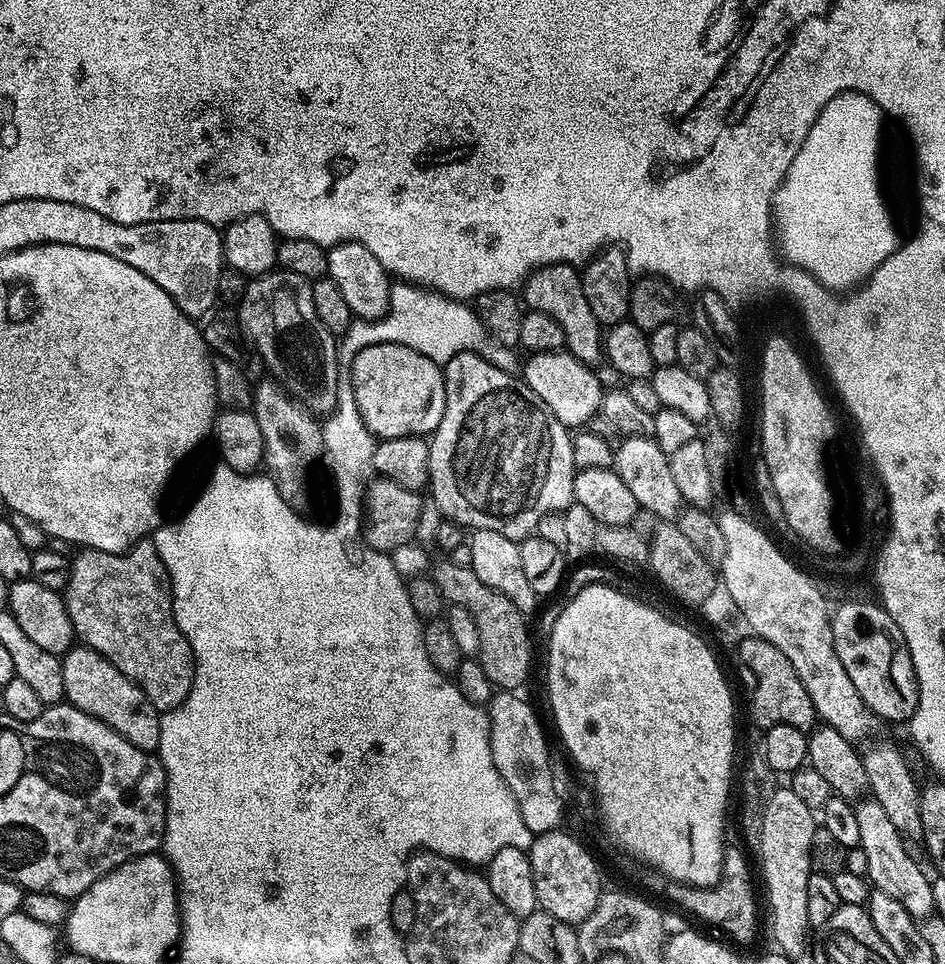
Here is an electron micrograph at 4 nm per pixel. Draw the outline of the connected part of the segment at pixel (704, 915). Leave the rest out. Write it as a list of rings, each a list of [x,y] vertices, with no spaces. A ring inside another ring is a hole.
[[[725,847],[724,872],[719,882],[711,888],[691,888],[688,884],[675,882],[667,886],[669,898],[682,911],[721,928],[729,936],[729,941],[737,940],[740,944],[748,944],[755,938],[756,931],[760,928],[760,912],[756,909],[756,892],[752,889],[752,872],[748,869],[748,860],[738,849]]]

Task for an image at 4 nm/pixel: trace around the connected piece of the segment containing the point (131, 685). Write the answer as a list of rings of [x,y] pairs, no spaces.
[[[87,646],[69,648],[62,657],[62,682],[67,703],[90,714],[144,752],[155,753],[159,749],[161,713],[148,701],[144,691],[105,656]]]

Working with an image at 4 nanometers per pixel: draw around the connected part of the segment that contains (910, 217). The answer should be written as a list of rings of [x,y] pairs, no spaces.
[[[852,84],[852,88],[840,88],[837,92],[832,92],[832,96],[828,96],[828,100],[824,100],[820,108],[816,108],[815,115],[812,116],[812,124],[808,124],[808,132],[804,132],[804,140],[796,144],[796,152],[792,152],[792,157],[786,158],[784,172],[780,172],[780,180],[776,180],[772,192],[768,192],[768,212],[764,212],[764,216],[768,216],[768,236],[764,236],[764,240],[768,240],[768,260],[772,260],[776,268],[788,268],[788,272],[800,272],[800,276],[808,276],[808,280],[812,280],[812,284],[816,284],[816,288],[820,288],[820,292],[825,292],[824,296],[832,300],[833,310],[848,308],[850,301],[860,300],[860,296],[864,296],[864,292],[872,288],[872,279],[880,272],[880,269],[886,269],[886,262],[880,260],[880,264],[872,264],[872,268],[868,268],[868,272],[864,272],[860,280],[852,280],[852,284],[828,284],[828,280],[820,280],[820,276],[816,276],[812,268],[804,268],[804,264],[796,264],[796,260],[792,260],[792,256],[784,252],[784,240],[780,240],[778,234],[776,199],[778,189],[788,184],[788,176],[792,176],[792,164],[800,160],[800,152],[804,152],[804,144],[808,144],[808,136],[812,136],[812,128],[816,128],[816,124],[820,124],[820,116],[824,116],[824,112],[828,112],[828,108],[836,104],[836,100],[844,100],[844,96],[860,96],[860,100],[868,100],[868,104],[876,108],[876,116],[881,116],[881,124],[876,124],[876,155],[879,156],[879,163],[876,165],[876,196],[880,196],[880,204],[884,204],[884,216],[888,216],[888,224],[892,224],[892,248],[884,252],[884,259],[896,258],[898,253],[904,252],[908,245],[912,244],[915,236],[920,236],[922,208],[926,206],[926,194],[920,184],[920,175],[922,175],[918,146],[920,136],[913,133],[905,117],[896,113],[892,108],[884,107],[872,92],[866,92],[864,88],[856,88],[856,84]]]

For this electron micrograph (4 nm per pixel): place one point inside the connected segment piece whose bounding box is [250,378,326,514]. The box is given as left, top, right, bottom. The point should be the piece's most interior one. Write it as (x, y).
(293, 438)

